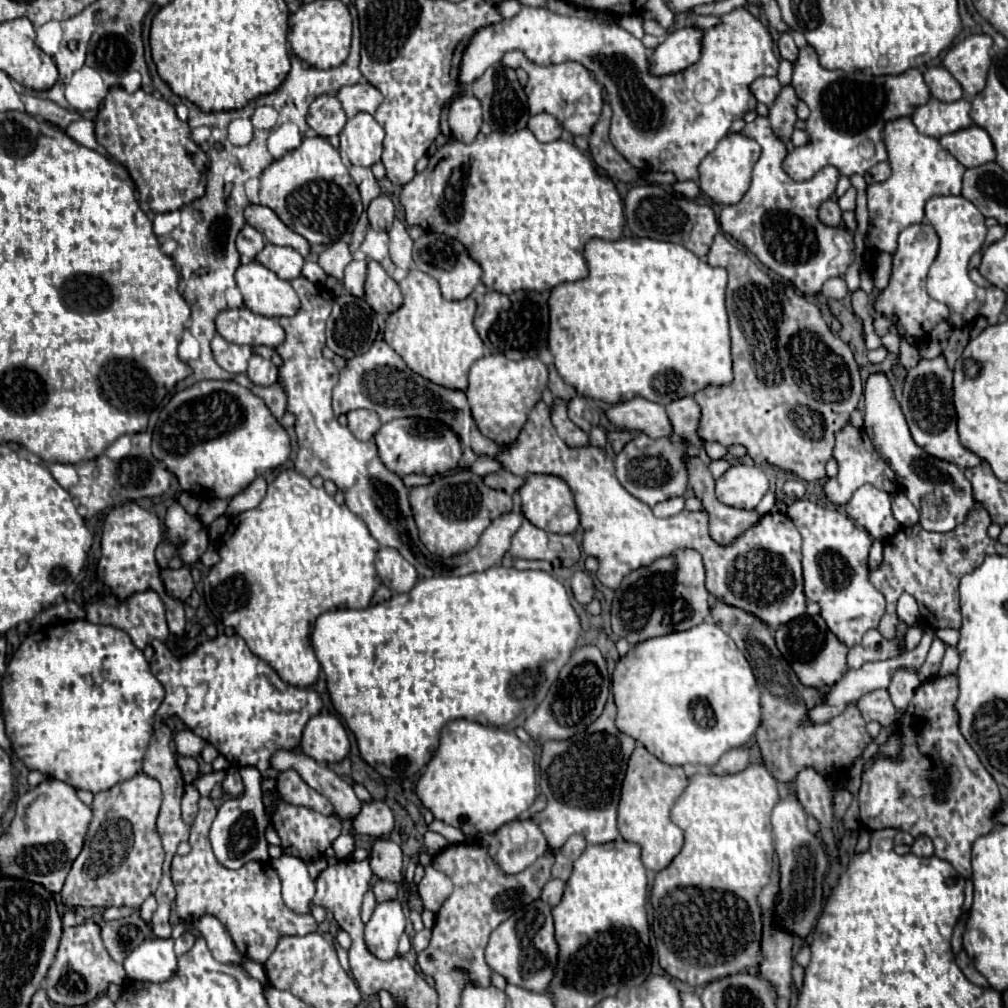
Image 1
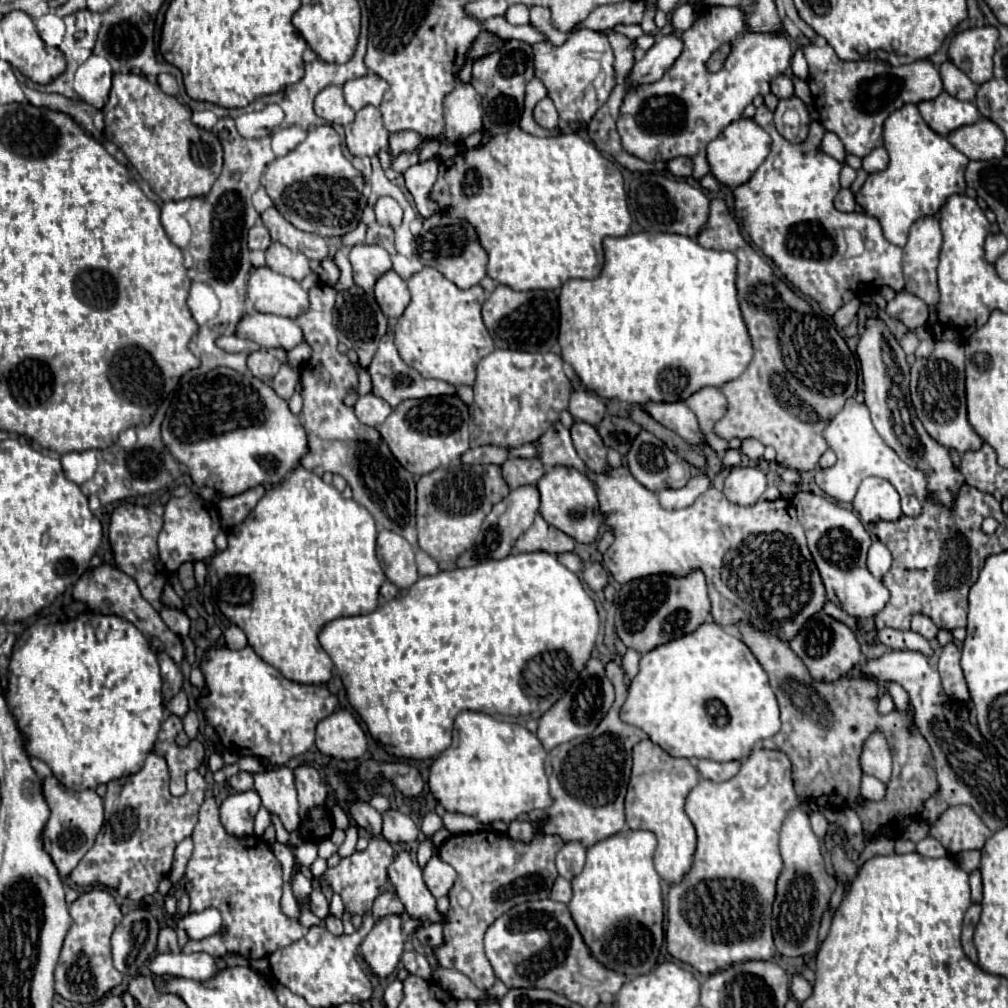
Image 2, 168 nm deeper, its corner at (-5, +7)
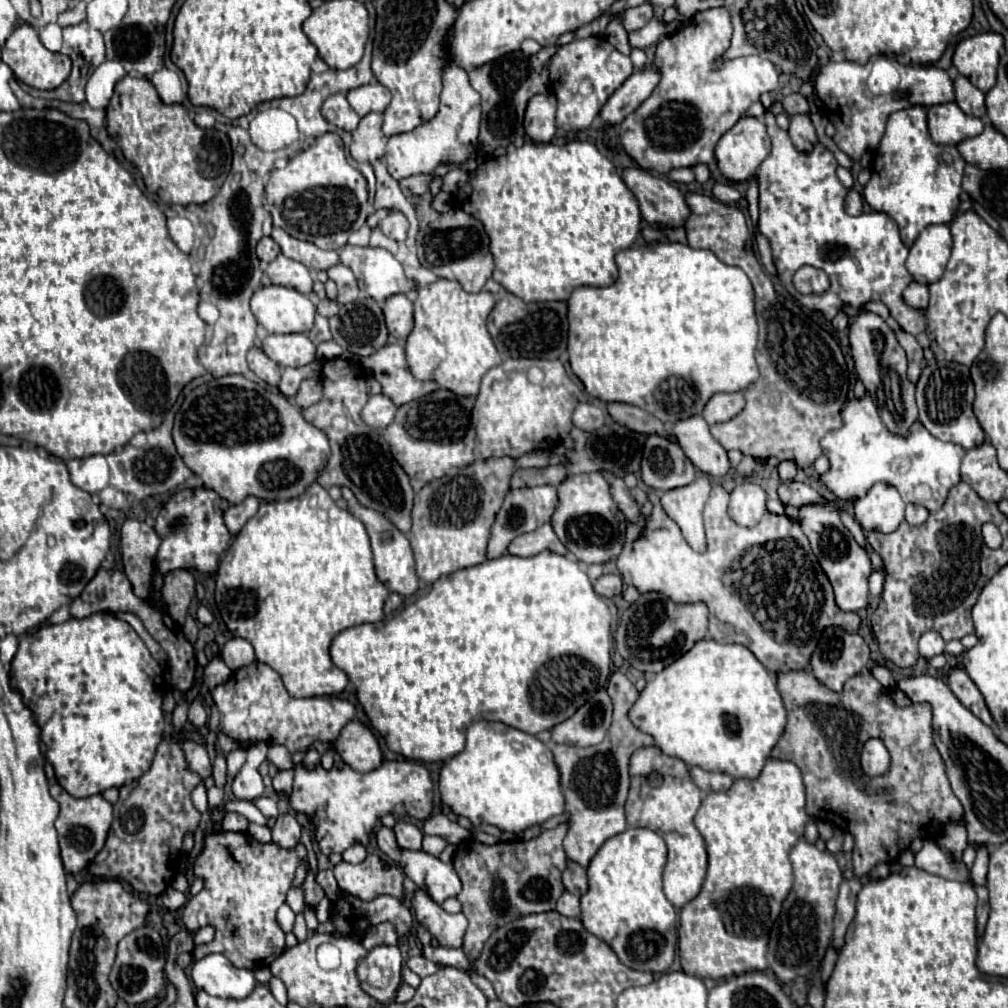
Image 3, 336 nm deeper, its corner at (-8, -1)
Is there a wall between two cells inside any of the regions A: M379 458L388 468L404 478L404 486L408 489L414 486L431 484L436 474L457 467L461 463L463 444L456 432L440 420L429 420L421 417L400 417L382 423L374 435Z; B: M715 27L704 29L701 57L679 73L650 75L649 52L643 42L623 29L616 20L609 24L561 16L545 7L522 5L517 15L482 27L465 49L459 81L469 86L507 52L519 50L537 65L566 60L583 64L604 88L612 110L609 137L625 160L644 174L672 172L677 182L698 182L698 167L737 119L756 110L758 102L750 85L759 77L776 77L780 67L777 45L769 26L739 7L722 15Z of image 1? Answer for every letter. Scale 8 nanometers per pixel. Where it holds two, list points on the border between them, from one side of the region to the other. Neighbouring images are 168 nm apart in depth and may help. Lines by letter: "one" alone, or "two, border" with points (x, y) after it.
A: two, border (433, 476), (423, 473), (412, 473), (403, 477)
B: one

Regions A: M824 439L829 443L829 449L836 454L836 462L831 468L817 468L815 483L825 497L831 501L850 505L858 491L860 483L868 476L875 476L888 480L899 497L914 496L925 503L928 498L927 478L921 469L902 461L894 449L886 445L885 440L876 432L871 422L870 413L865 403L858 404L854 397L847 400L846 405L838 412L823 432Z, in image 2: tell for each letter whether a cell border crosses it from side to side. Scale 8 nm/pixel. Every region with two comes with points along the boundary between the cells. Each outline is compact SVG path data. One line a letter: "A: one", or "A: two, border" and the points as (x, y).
A: one

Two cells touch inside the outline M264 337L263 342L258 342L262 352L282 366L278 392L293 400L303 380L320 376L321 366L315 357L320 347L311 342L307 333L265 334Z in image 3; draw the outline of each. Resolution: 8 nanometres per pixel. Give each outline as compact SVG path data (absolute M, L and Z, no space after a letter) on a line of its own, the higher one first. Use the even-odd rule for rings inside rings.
M307 333L265 334L264 337L263 342L258 342L262 352L282 369L302 367L316 361L315 352L320 347L311 342Z
M314 361L302 367L286 367L282 369L282 375L278 385L278 392L293 400L299 391L301 382L307 379L314 379L321 374L319 362Z

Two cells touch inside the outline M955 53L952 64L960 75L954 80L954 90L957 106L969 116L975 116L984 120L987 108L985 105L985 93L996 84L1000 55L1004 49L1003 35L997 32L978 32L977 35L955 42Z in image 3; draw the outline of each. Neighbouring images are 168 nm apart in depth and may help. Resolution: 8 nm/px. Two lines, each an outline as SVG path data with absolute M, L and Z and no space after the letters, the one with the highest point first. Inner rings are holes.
M978 32L977 35L955 42L952 64L960 75L981 92L996 84L1000 55L1004 49L1003 35L997 32Z
M963 75L955 78L954 90L956 96L956 100L954 101L963 112L982 120L986 118L985 93L973 86L973 84L969 82L969 79Z

